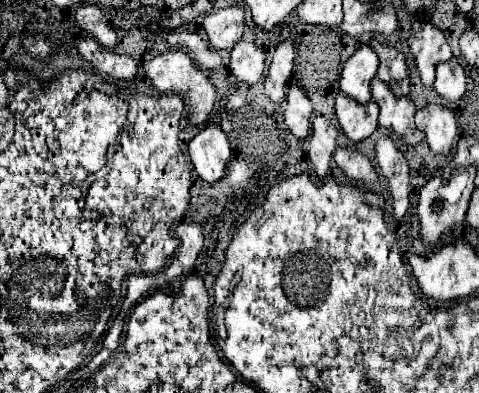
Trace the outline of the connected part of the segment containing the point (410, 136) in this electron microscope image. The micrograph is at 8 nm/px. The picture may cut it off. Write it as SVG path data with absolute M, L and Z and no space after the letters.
M377 78L371 82L371 96L379 106L379 126L395 134L403 144L417 144L423 140L423 134L415 128L413 116L415 106L409 98L395 98L387 84Z

